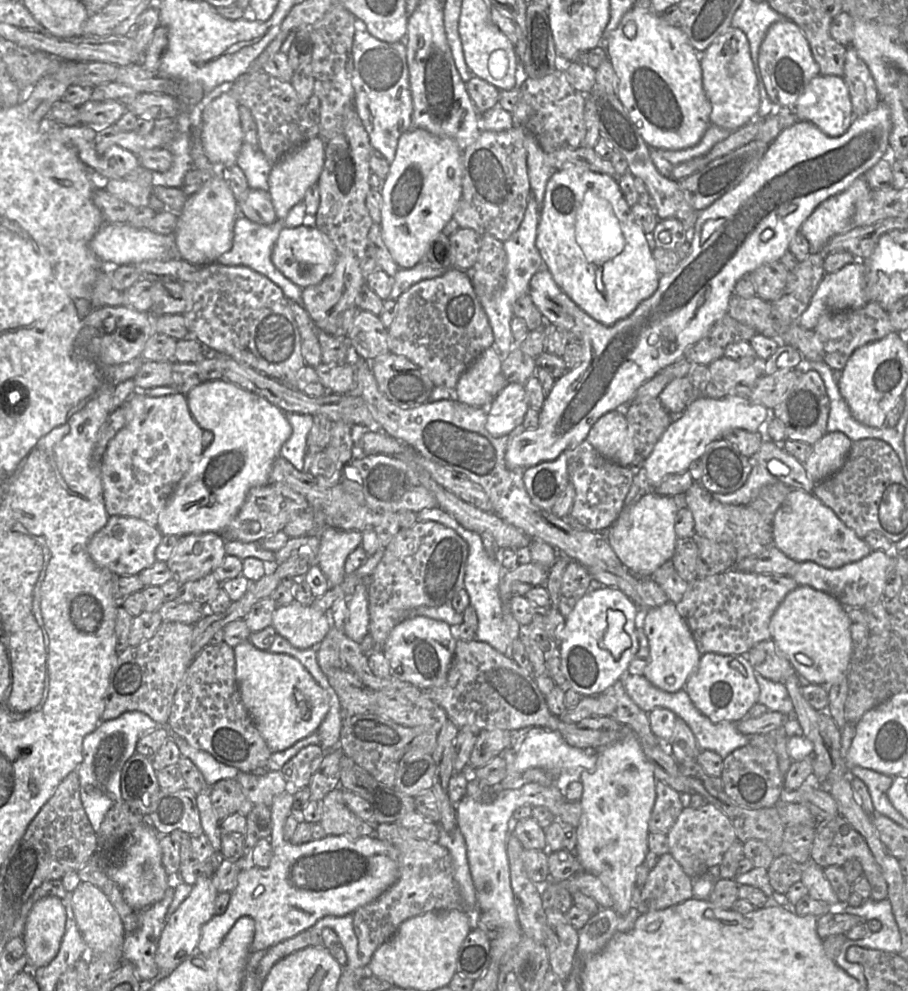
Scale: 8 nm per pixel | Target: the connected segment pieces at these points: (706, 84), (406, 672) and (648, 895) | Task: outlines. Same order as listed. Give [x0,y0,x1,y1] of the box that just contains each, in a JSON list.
[[700,26,760,131],[382,616,457,689],[637,853,694,915]]

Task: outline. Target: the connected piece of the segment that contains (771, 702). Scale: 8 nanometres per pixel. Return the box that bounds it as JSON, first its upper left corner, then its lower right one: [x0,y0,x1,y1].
[755,672,795,717]

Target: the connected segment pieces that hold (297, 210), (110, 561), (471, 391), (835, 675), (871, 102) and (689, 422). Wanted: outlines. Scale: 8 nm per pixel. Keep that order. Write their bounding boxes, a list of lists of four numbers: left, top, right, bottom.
[[217,201,309,305],[87,516,162,576],[454,346,501,408],[769,585,853,686],[844,46,880,116],[645,395,768,486]]

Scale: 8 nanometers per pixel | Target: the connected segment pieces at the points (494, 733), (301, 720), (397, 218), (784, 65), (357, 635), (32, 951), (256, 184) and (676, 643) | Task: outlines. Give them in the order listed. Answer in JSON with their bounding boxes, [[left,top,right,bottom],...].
[[469,729,511,769],[234,640,330,753],[381,127,462,269],[758,19,820,109],[343,583,369,644],[22,896,66,970],[237,143,273,190],[643,601,701,693]]

